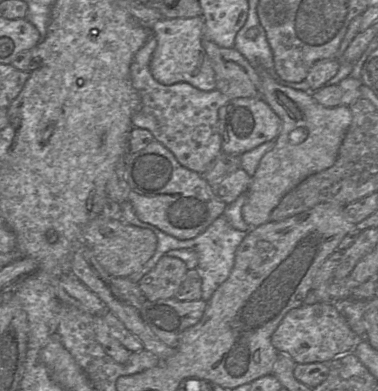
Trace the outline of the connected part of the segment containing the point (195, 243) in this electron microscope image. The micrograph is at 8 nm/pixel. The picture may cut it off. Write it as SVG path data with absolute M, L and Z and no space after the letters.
M129 201L123 202L121 204L121 209L123 222L137 227L147 228L153 231L157 237L157 247L154 255L146 262L139 272L126 278L130 278L138 284L139 280L148 273L156 265L159 259L165 256L168 251L177 249L193 249L198 253L199 257L198 265L195 269L202 279L201 299L206 302L211 298L215 290L229 277L234 266L236 250L248 233L247 231L235 229L231 226L224 215L220 215L198 236L188 240L181 240L163 232L154 225L141 221L137 217L134 208Z

